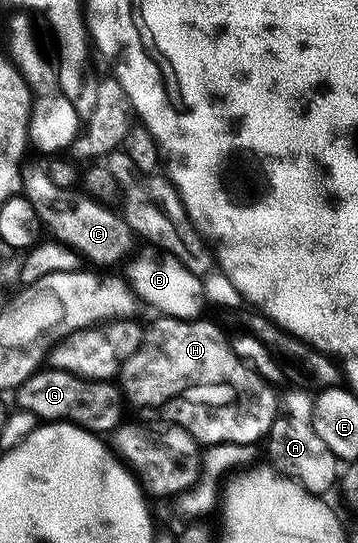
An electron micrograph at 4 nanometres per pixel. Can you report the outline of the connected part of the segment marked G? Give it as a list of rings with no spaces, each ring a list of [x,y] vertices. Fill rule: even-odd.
[[[43,367],[18,385],[16,396],[17,408],[28,411],[42,423],[68,421],[71,425],[87,429],[89,433],[110,435],[124,421],[124,398],[121,388],[113,380],[89,381],[68,371]]]

